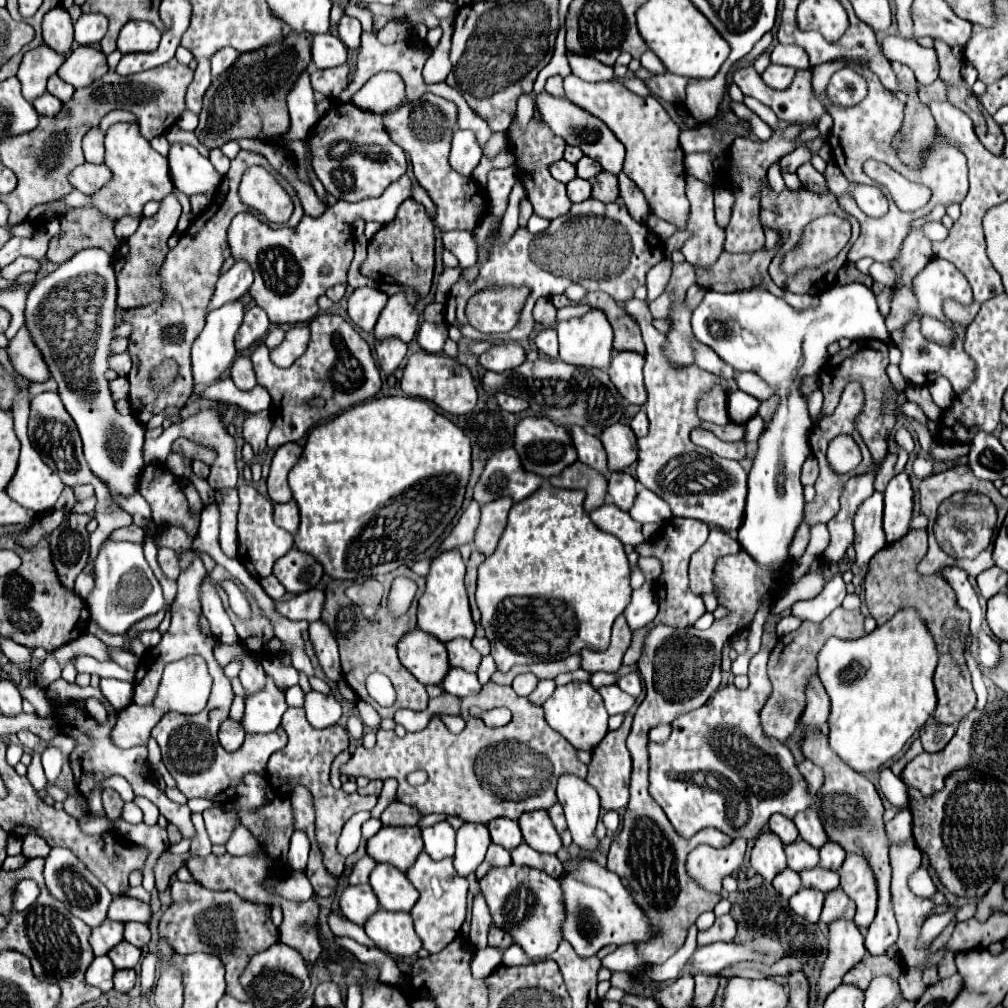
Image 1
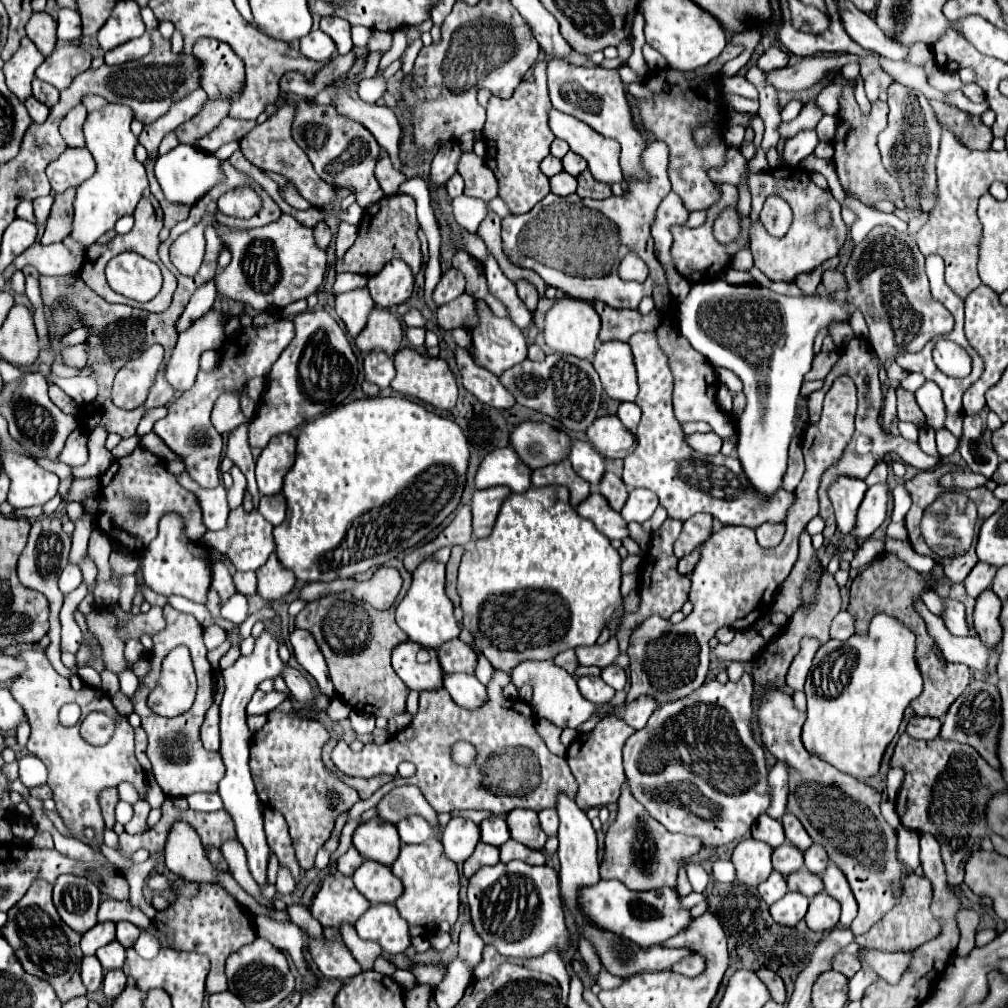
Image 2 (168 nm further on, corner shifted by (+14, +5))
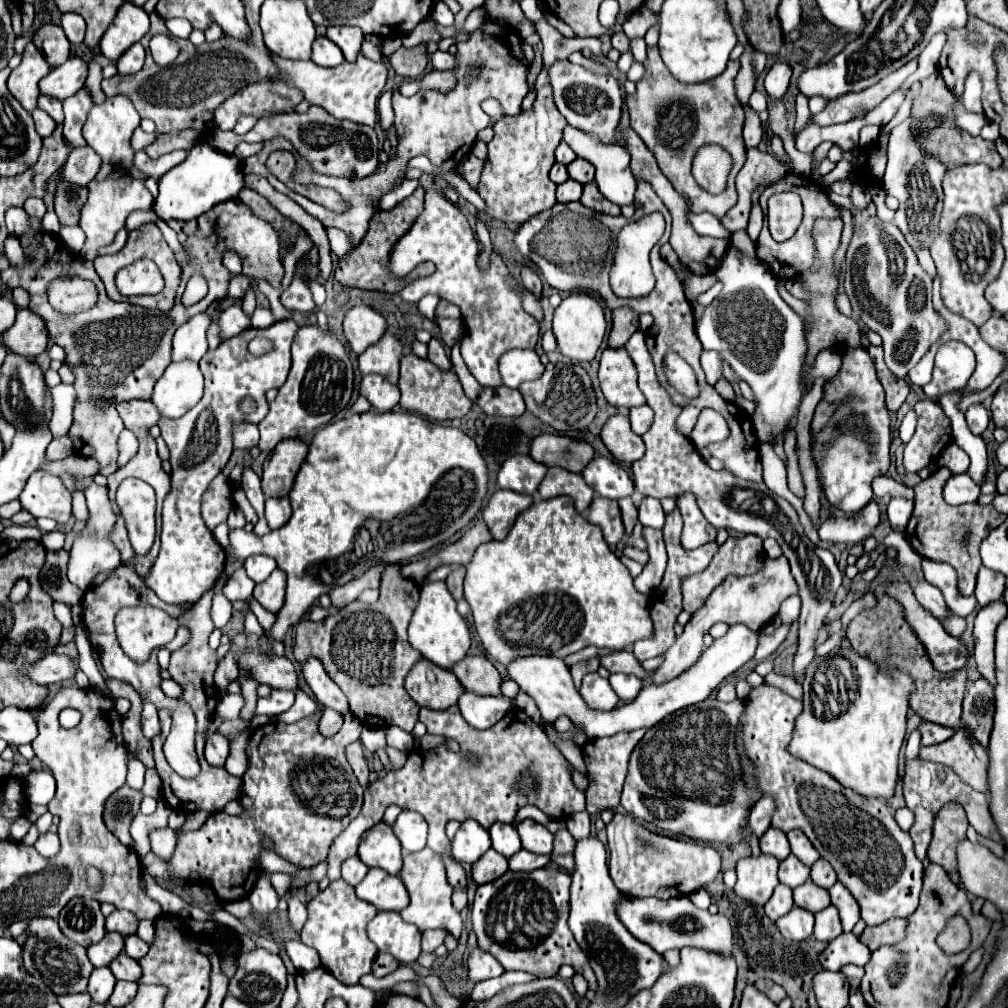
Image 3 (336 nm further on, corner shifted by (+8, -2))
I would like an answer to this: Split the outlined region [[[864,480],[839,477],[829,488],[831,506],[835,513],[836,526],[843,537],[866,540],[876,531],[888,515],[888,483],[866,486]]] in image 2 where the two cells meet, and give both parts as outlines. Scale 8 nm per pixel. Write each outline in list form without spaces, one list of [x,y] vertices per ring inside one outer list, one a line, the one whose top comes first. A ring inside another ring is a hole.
[[[839,477],[829,488],[831,506],[835,513],[836,526],[843,537],[854,539],[856,516],[868,486],[864,480]]]
[[[888,483],[868,486],[859,506],[853,536],[856,540],[866,540],[876,531],[888,515]]]

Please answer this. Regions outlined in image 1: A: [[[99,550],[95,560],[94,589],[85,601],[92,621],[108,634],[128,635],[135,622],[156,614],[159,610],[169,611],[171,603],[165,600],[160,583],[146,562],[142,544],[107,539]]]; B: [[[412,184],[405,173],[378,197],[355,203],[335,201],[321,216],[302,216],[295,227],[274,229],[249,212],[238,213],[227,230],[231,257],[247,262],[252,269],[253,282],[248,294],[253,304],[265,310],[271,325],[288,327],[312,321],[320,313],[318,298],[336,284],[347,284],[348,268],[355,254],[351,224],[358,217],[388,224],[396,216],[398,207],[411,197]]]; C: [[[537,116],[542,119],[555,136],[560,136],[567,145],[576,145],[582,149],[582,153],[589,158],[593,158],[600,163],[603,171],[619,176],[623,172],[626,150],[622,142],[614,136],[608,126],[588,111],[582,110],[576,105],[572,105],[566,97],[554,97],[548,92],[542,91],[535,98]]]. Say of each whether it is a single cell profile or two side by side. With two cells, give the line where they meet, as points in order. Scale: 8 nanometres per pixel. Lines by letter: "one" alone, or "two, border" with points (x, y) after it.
A: one
B: one
C: one

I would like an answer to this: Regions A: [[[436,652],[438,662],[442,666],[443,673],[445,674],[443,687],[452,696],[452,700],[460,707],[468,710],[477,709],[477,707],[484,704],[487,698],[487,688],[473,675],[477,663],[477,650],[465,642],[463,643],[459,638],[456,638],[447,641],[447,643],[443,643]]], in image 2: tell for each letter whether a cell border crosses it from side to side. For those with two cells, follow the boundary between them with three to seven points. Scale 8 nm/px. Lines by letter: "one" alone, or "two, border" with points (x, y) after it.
A: two, border (445, 674), (460, 671), (472, 674)

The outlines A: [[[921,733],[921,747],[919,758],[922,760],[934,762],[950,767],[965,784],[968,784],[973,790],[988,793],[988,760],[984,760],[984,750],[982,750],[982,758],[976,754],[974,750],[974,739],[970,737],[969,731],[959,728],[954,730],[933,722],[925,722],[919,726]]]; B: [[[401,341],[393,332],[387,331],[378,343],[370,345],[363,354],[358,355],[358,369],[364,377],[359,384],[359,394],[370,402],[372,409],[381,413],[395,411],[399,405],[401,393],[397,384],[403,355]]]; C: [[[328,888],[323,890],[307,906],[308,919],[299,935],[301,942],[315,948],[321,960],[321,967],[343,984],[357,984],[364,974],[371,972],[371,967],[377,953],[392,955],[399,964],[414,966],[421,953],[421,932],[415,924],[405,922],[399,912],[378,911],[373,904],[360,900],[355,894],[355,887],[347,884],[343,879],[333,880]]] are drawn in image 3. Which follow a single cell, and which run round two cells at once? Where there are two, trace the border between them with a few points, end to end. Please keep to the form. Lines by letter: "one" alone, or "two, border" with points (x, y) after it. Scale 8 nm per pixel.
A: two, border (955, 730), (951, 736), (940, 743), (921, 746)
B: two, border (363, 376), (368, 373), (375, 373), (382, 375), (396, 385)
C: two, border (378, 911), (366, 927), (366, 935), (378, 952)

